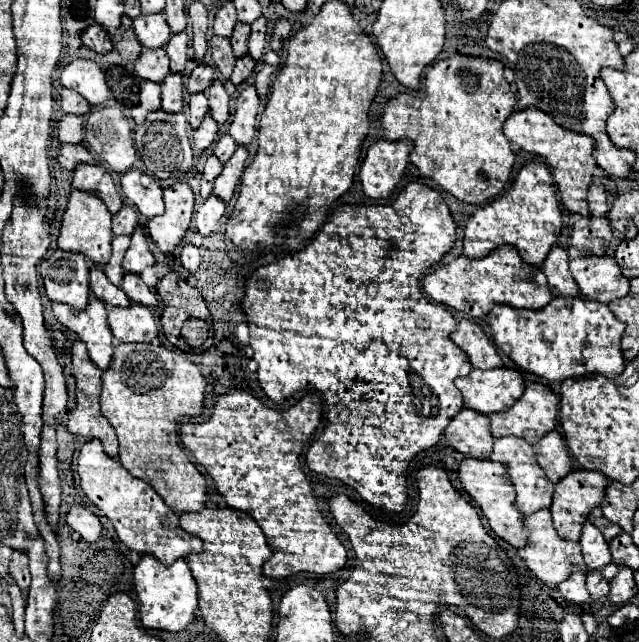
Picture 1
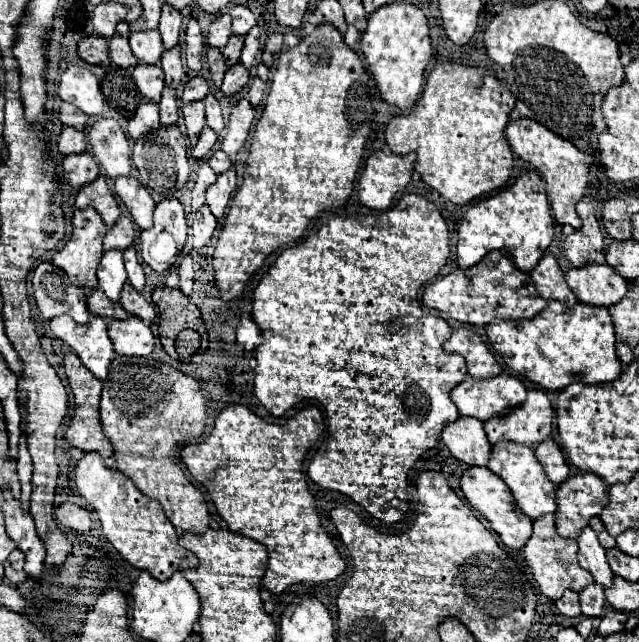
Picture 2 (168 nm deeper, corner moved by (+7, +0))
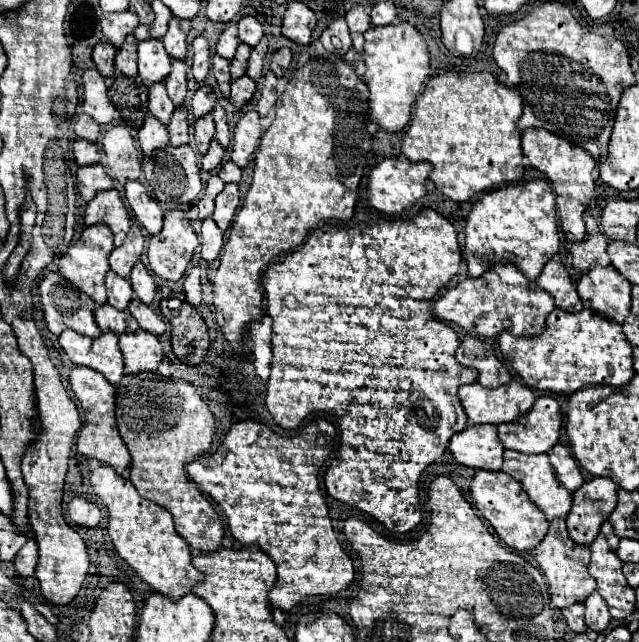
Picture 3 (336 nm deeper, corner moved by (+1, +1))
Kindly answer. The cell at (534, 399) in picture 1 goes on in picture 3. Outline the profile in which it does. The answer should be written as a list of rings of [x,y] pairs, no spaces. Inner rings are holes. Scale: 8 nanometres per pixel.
[[[541,396],[527,412],[525,426],[515,426],[515,422],[507,422],[499,424],[497,430],[505,448],[523,454],[541,454],[549,452],[557,444],[561,422],[563,416],[557,400],[551,396]]]

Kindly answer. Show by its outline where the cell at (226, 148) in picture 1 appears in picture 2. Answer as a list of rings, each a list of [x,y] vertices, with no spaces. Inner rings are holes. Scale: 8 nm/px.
[[[221,149],[213,151],[213,153],[211,153],[211,157],[207,159],[207,163],[209,163],[209,167],[211,167],[217,175],[221,175],[221,173],[225,173],[225,171],[229,171],[229,169],[233,167],[231,159],[229,159]]]

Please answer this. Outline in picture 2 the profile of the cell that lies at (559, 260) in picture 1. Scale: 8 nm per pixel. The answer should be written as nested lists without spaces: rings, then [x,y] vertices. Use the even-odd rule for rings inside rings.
[[[545,253],[541,257],[537,267],[531,271],[531,279],[543,299],[561,301],[567,307],[573,307],[577,303],[577,297],[569,289],[561,267],[551,253]]]

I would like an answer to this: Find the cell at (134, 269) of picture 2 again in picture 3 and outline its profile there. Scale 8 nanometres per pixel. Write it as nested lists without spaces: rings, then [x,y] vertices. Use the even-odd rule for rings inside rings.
[[[137,262],[131,270],[131,276],[129,276],[131,284],[133,284],[133,290],[137,294],[137,298],[145,304],[151,304],[153,298],[155,298],[155,290],[157,290],[157,284],[153,280],[153,276],[149,274],[149,270],[143,266],[143,262]]]

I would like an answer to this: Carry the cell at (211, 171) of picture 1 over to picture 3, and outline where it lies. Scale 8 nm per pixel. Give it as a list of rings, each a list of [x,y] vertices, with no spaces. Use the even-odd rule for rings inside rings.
[[[213,172],[211,178],[209,178],[209,182],[207,182],[207,186],[205,186],[205,194],[203,194],[203,198],[199,200],[199,206],[201,206],[203,210],[207,210],[207,214],[211,212],[211,204],[213,204],[213,200],[215,200],[215,196],[217,196],[223,188],[225,188],[225,182]]]

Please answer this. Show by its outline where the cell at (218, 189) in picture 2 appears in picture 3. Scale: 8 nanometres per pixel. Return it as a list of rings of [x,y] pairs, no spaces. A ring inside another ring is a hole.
[[[227,184],[223,192],[215,198],[215,212],[213,212],[213,220],[221,230],[229,228],[237,208],[239,208],[239,186]]]

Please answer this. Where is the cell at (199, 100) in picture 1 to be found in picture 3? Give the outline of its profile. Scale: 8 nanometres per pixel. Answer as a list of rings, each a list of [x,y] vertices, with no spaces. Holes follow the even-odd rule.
[[[207,114],[203,118],[197,118],[195,124],[193,124],[193,128],[195,128],[195,144],[197,144],[199,152],[205,154],[207,148],[209,148],[209,142],[215,136],[215,122],[213,122],[211,114]]]

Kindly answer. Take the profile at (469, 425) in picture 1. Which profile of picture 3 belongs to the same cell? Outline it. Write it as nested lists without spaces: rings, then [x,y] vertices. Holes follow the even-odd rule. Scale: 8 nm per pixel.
[[[469,424],[463,432],[453,434],[451,442],[449,442],[449,450],[453,454],[453,458],[469,468],[477,468],[477,470],[501,470],[503,464],[503,444],[497,438],[497,428],[495,426],[479,426],[479,424]]]

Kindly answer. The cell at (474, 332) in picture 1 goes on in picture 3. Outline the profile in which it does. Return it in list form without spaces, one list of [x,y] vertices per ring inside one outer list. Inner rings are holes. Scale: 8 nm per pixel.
[[[465,336],[461,346],[457,348],[455,358],[459,364],[475,368],[479,372],[477,382],[485,388],[497,388],[511,380],[511,374],[505,368],[505,364],[493,354],[491,346],[481,338]]]

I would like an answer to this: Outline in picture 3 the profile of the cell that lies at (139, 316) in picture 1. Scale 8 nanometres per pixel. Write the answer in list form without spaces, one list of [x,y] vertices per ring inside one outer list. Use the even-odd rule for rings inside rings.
[[[139,330],[135,334],[121,334],[119,348],[125,358],[125,372],[147,372],[157,370],[157,364],[163,360],[163,348],[155,334]]]

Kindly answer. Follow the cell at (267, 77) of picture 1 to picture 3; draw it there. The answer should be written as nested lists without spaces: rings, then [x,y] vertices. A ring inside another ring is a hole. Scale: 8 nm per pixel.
[[[267,90],[267,92],[261,92],[261,98],[259,98],[259,102],[257,102],[257,112],[259,112],[261,116],[269,114],[273,102],[275,102],[275,92],[269,92],[269,90]]]

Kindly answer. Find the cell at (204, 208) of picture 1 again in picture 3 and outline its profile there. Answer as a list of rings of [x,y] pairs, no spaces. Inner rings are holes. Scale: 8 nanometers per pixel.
[[[205,218],[201,222],[201,232],[199,232],[199,242],[201,242],[201,256],[205,260],[215,260],[217,254],[221,252],[223,246],[223,232],[219,230],[219,226],[215,226],[213,218]]]

